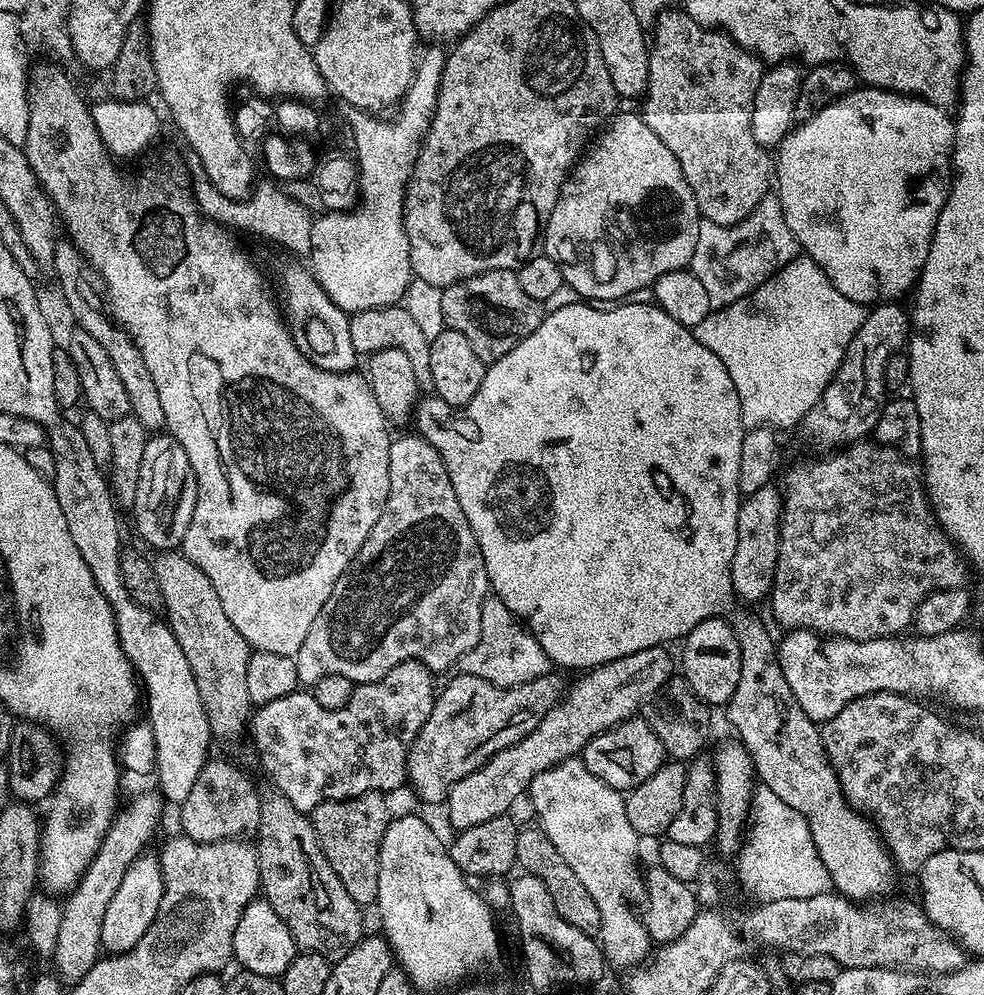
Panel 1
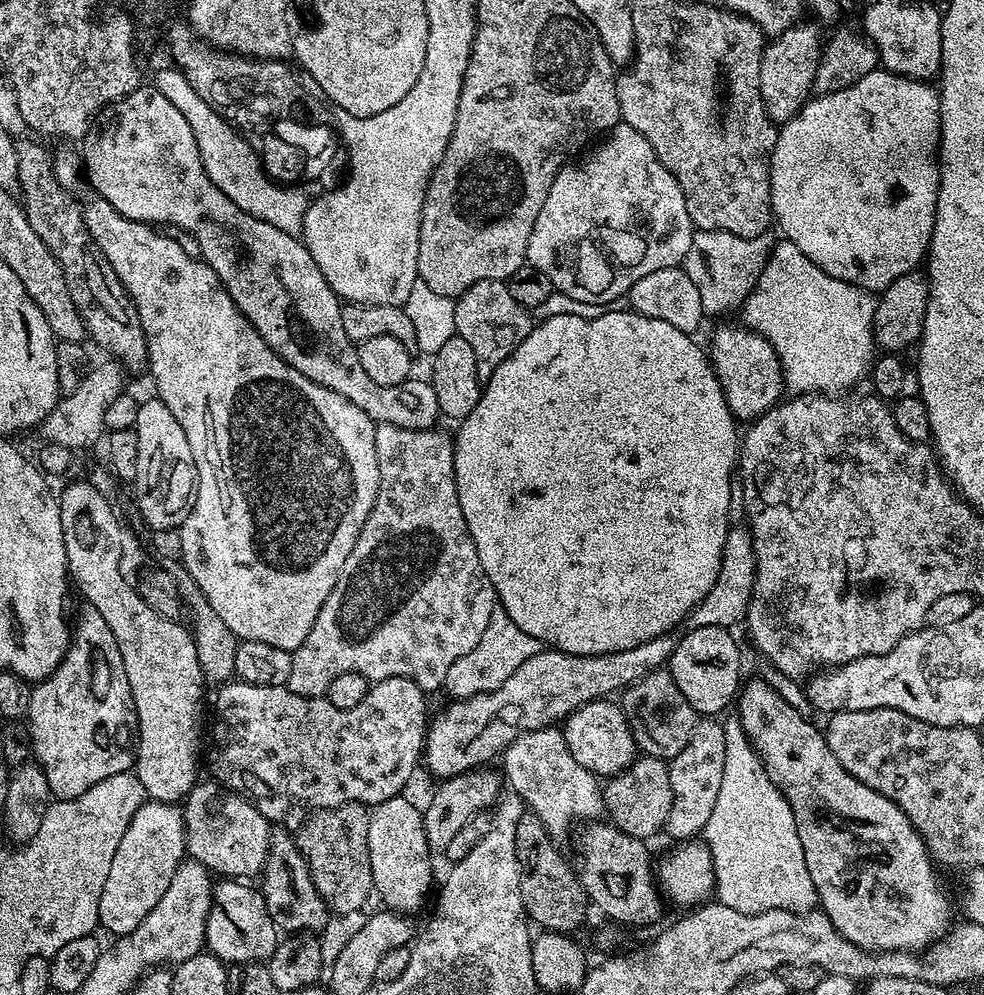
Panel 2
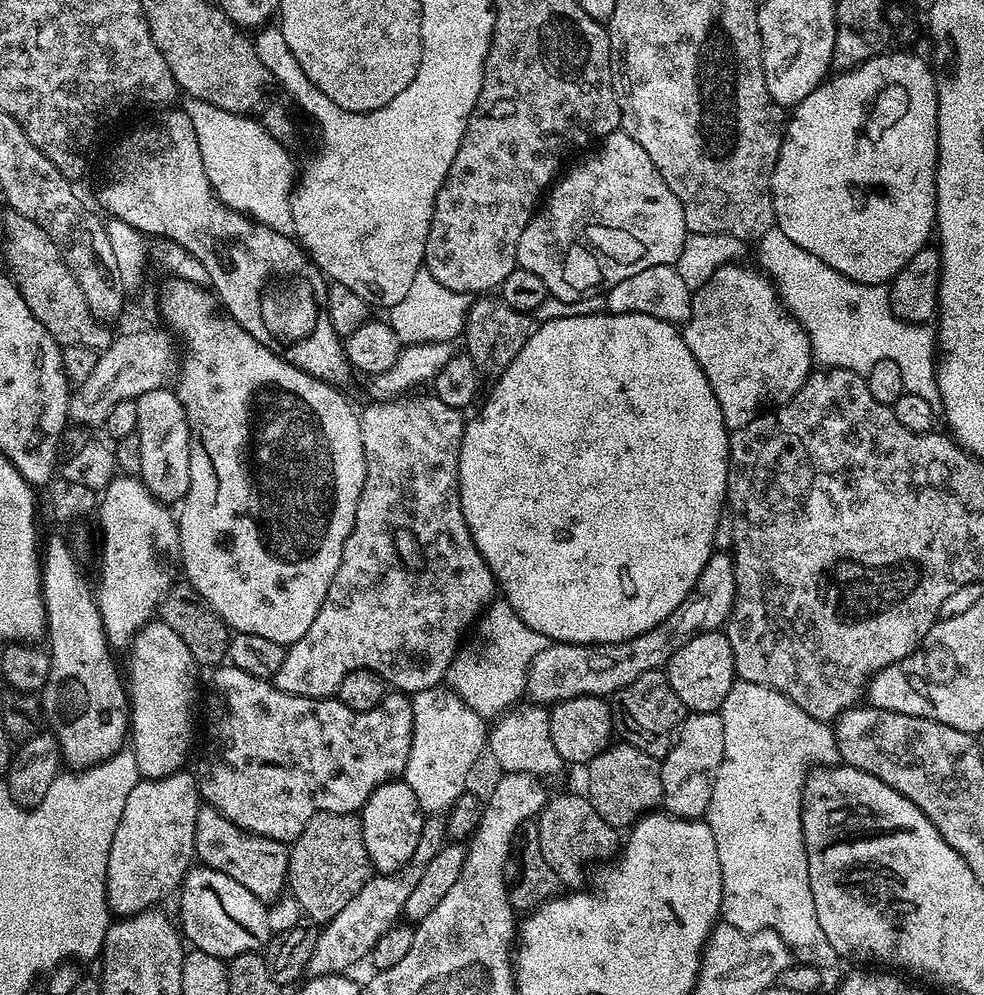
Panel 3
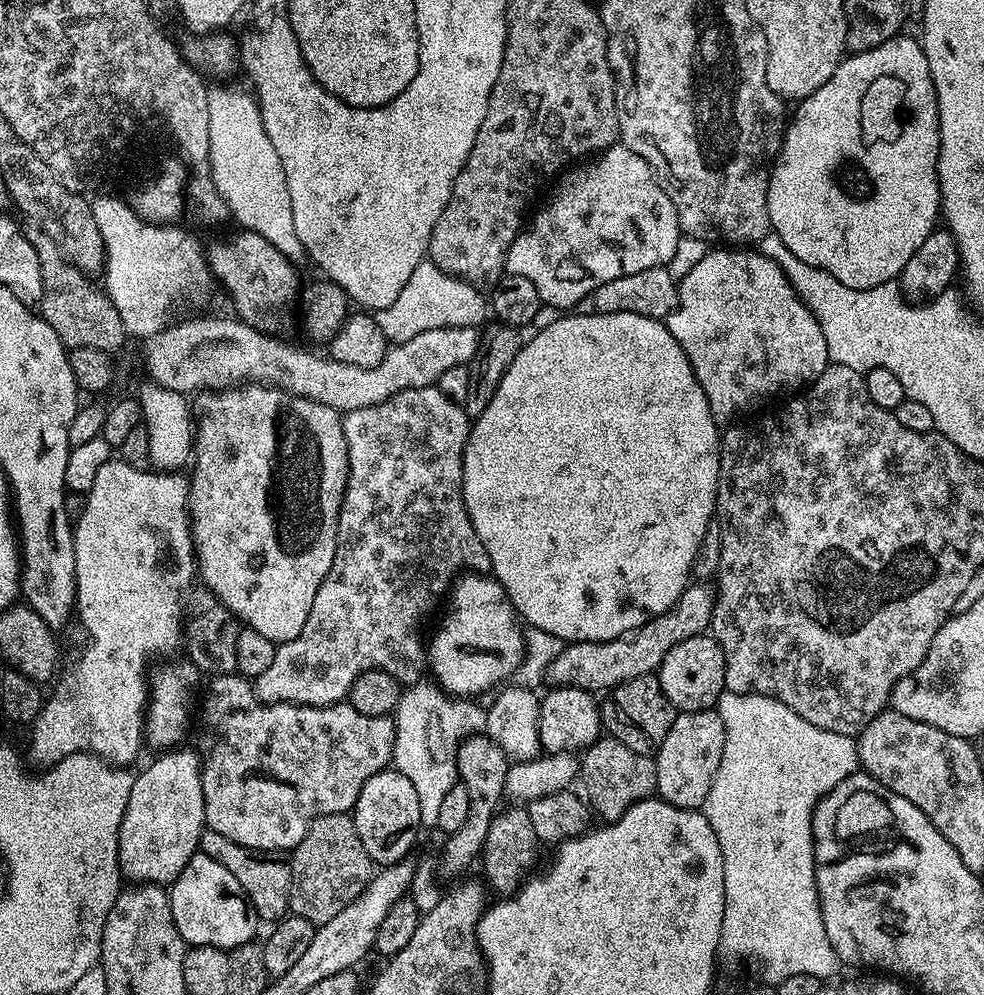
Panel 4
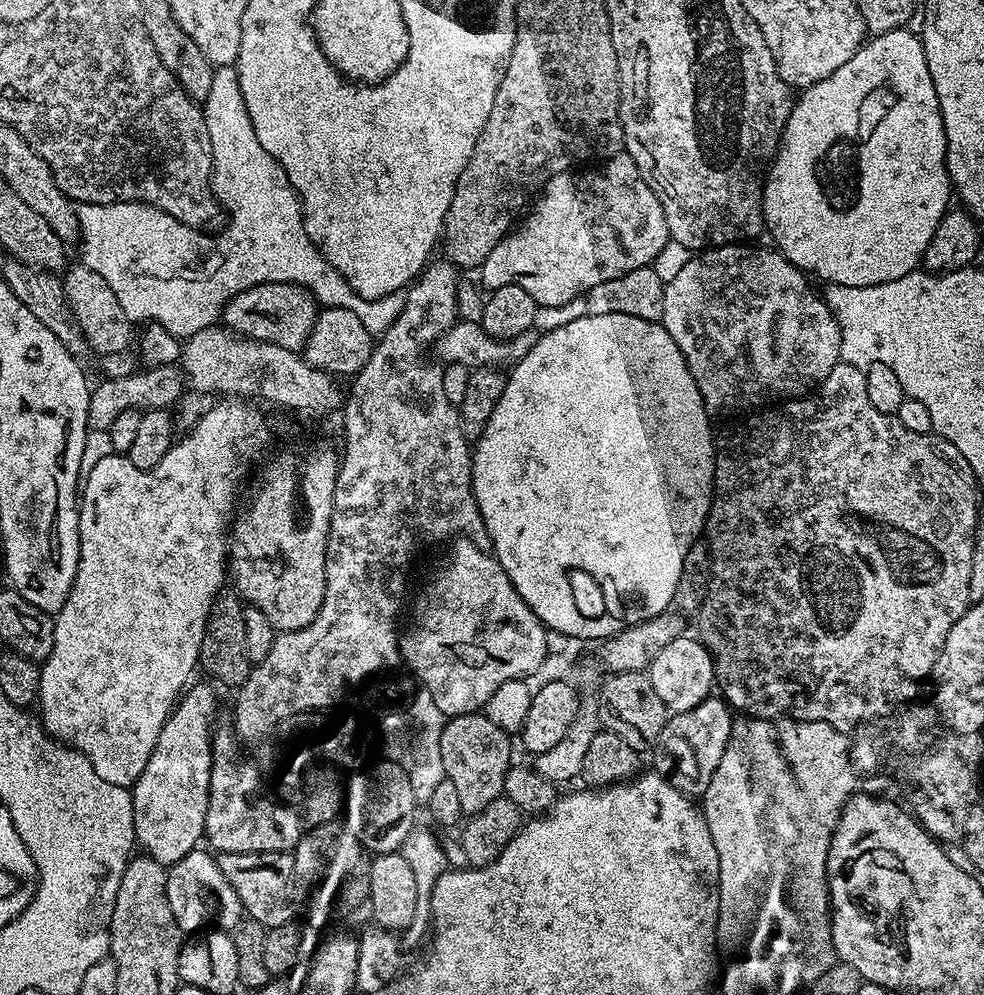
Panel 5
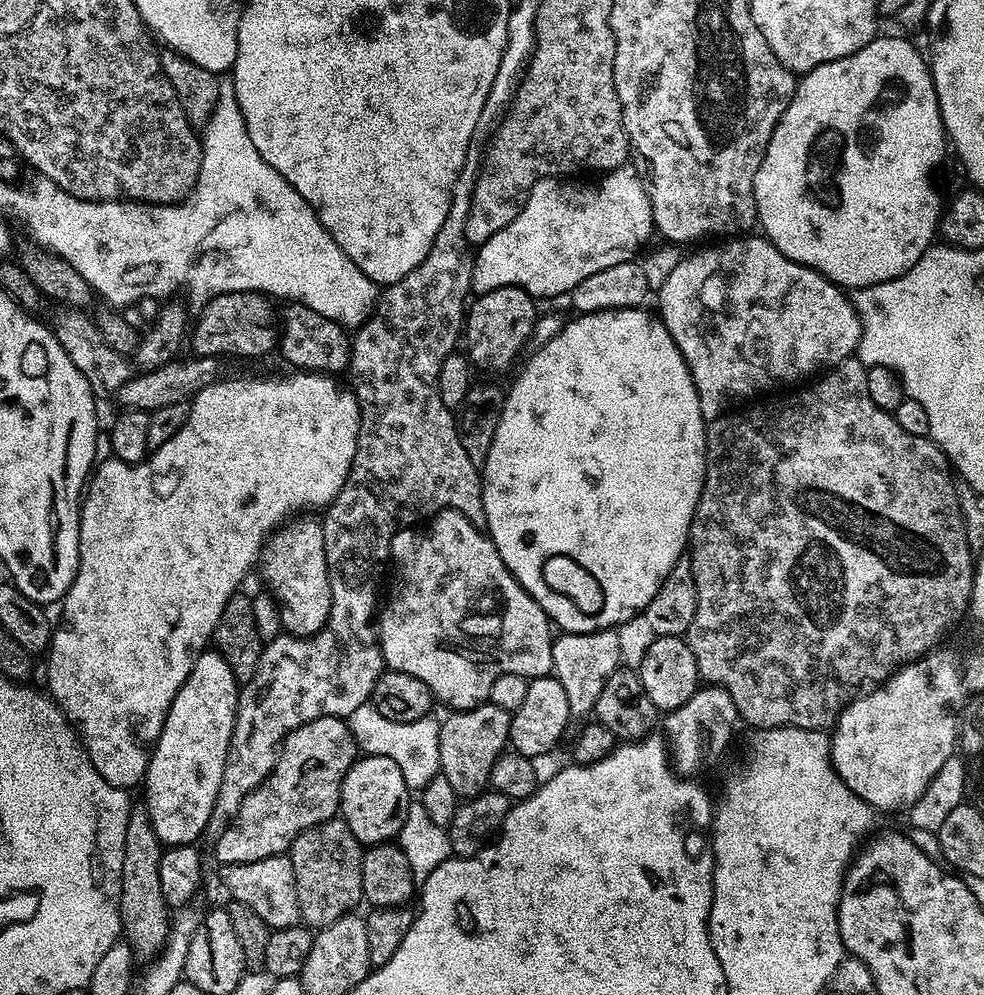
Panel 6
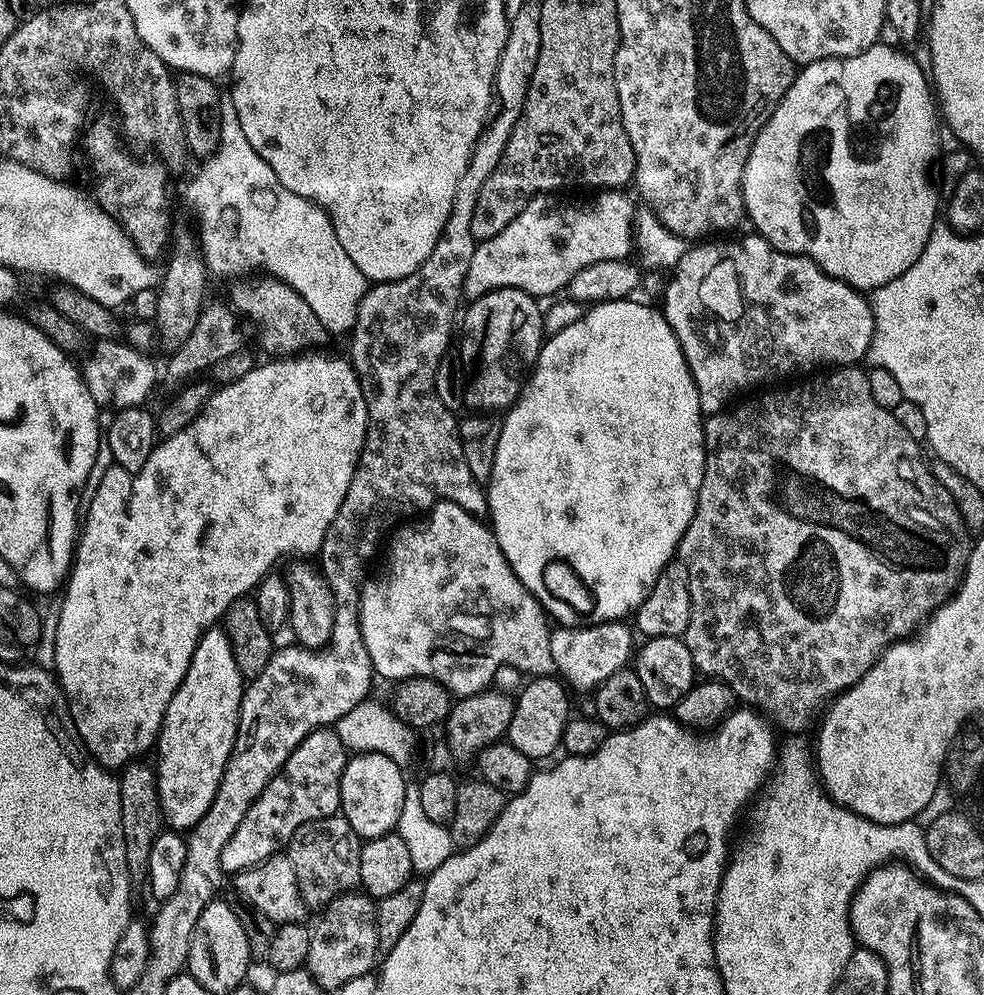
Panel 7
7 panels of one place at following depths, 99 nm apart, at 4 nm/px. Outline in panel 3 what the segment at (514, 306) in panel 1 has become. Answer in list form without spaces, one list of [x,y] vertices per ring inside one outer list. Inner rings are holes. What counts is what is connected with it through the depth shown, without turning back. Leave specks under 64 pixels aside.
[[[488,294],[471,301],[468,317],[464,323],[462,341],[466,354],[474,362],[474,370],[481,381],[494,382],[504,373],[506,366],[518,358],[518,350],[527,342],[530,335],[529,317],[525,313],[506,306],[506,302]]]

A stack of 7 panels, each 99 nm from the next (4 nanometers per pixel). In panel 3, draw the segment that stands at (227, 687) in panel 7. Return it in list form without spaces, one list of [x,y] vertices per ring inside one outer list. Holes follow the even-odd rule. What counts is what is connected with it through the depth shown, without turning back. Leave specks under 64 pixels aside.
[[[188,770],[163,776],[160,780],[141,779],[130,790],[118,830],[112,835],[108,859],[108,907],[117,917],[123,918],[157,907],[168,895],[175,893],[184,882],[184,875],[193,867],[196,854],[196,819],[202,807],[198,780]]]

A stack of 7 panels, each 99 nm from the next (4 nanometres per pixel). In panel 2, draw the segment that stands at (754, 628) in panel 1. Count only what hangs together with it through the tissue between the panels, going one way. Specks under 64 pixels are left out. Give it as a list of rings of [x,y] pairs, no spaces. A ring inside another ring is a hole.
[[[752,680],[748,684],[747,681],[738,694],[739,704],[740,713],[738,713],[738,719],[740,725],[743,726],[749,742],[752,743],[760,756],[760,761],[764,763],[764,769],[770,778],[770,782],[774,782],[774,786],[778,786],[778,790],[788,800],[790,810],[794,814],[798,826],[798,842],[802,842],[802,854],[806,854],[806,868],[810,870],[810,876],[816,887],[819,907],[831,918],[832,925],[847,940],[854,942],[854,946],[864,948],[865,951],[871,954],[882,952],[919,953],[921,950],[927,949],[928,945],[939,940],[953,927],[952,904],[948,901],[948,896],[944,893],[939,878],[936,877],[937,865],[934,863],[932,854],[924,844],[924,839],[918,834],[916,827],[912,825],[910,818],[890,798],[886,798],[882,794],[878,794],[878,790],[858,782],[858,778],[854,778],[854,774],[850,774],[842,766],[842,762],[838,762],[838,758],[834,758],[834,750],[830,750],[823,731],[819,727],[816,729],[807,720],[809,717],[805,713],[797,710],[791,702],[784,698],[776,689],[775,683],[769,682],[767,684],[764,680]]]

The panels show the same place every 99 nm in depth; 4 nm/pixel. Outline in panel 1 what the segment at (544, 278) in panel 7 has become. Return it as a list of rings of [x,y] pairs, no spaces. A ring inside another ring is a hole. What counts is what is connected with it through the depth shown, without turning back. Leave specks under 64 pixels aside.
[[[620,110],[568,173],[558,202],[544,225],[542,252],[559,266],[565,285],[574,289],[577,297],[588,302],[620,302],[632,292],[655,284],[662,274],[689,267],[701,219],[694,194],[674,154],[646,126],[643,115]]]

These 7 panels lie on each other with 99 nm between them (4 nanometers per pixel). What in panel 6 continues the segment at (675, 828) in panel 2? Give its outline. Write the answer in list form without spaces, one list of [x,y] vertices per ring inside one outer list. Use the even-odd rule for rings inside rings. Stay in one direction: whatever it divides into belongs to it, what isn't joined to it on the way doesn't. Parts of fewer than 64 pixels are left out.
[[[701,686],[696,689],[686,702],[682,702],[682,706],[678,706],[673,712],[667,713],[662,720],[662,728],[668,731],[666,735],[666,744],[670,749],[670,763],[676,769],[679,775],[685,778],[699,777],[699,772],[704,772],[720,755],[724,752],[724,747],[732,740],[732,723],[737,723],[738,717],[736,707],[734,706],[734,698],[730,698],[730,694],[726,694],[724,688],[715,686]]]

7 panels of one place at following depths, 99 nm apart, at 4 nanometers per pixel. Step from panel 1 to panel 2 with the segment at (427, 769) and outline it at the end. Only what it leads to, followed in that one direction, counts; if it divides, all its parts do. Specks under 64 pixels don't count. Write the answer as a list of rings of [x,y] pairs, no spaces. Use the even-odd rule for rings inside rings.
[[[669,634],[650,638],[650,642],[642,646],[634,646],[630,650],[593,656],[575,656],[569,652],[541,650],[538,654],[534,654],[534,658],[526,658],[526,662],[522,662],[522,666],[518,666],[518,670],[514,670],[514,674],[510,674],[510,678],[506,678],[506,682],[502,682],[498,690],[486,694],[474,694],[465,700],[452,700],[449,708],[437,720],[435,717],[431,721],[428,739],[422,753],[426,768],[428,764],[429,770],[438,776],[437,778],[447,778],[487,765],[484,764],[487,760],[492,760],[495,756],[497,759],[505,748],[527,732],[559,725],[567,720],[568,715],[574,710],[578,710],[591,700],[611,697],[613,695],[611,692],[619,693],[631,684],[638,683],[647,672],[663,669],[668,659],[672,657],[673,650],[676,649],[676,642],[677,637]]]

